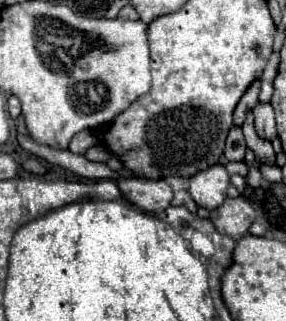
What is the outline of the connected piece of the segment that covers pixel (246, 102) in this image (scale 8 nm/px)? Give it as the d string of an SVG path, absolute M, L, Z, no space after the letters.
M260 80L252 82L252 84L248 86L248 90L244 92L244 96L240 98L240 102L238 102L236 110L234 110L234 124L236 124L236 126L242 126L246 112L252 110L252 108L258 104L258 92L260 92Z

